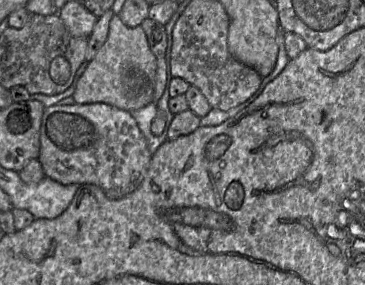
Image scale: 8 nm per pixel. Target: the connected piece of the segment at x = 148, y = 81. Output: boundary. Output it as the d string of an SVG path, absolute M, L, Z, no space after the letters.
M114 14L108 37L79 78L73 97L77 104L106 103L134 111L154 100L156 71L156 57L141 25L128 27Z

